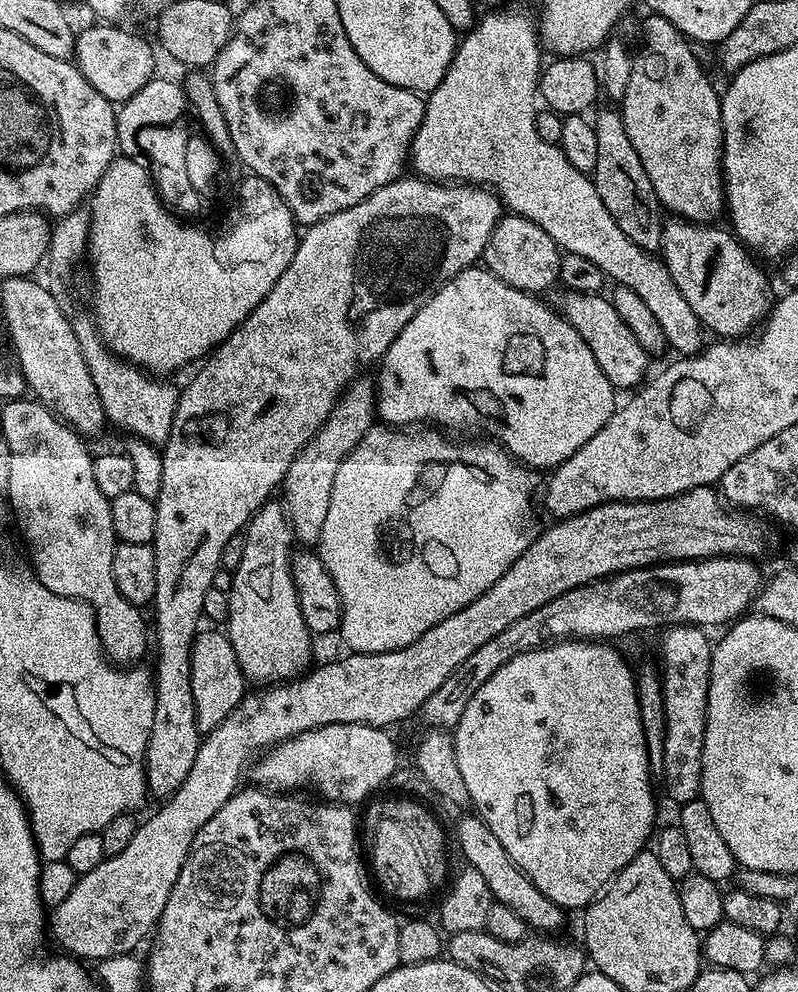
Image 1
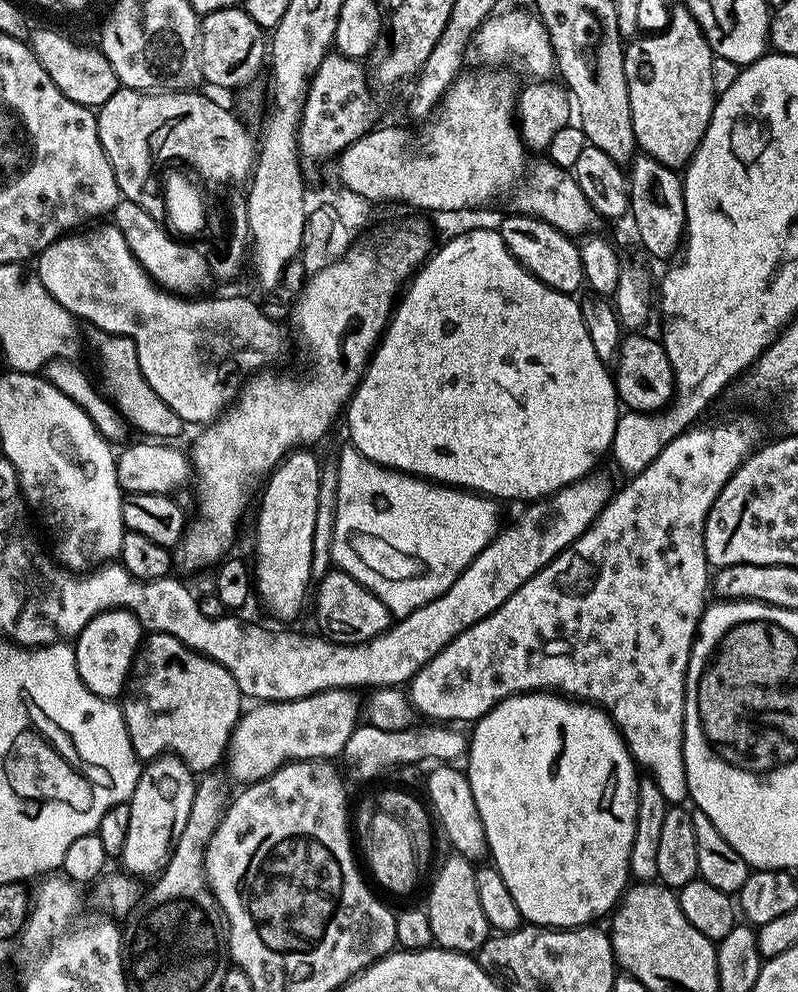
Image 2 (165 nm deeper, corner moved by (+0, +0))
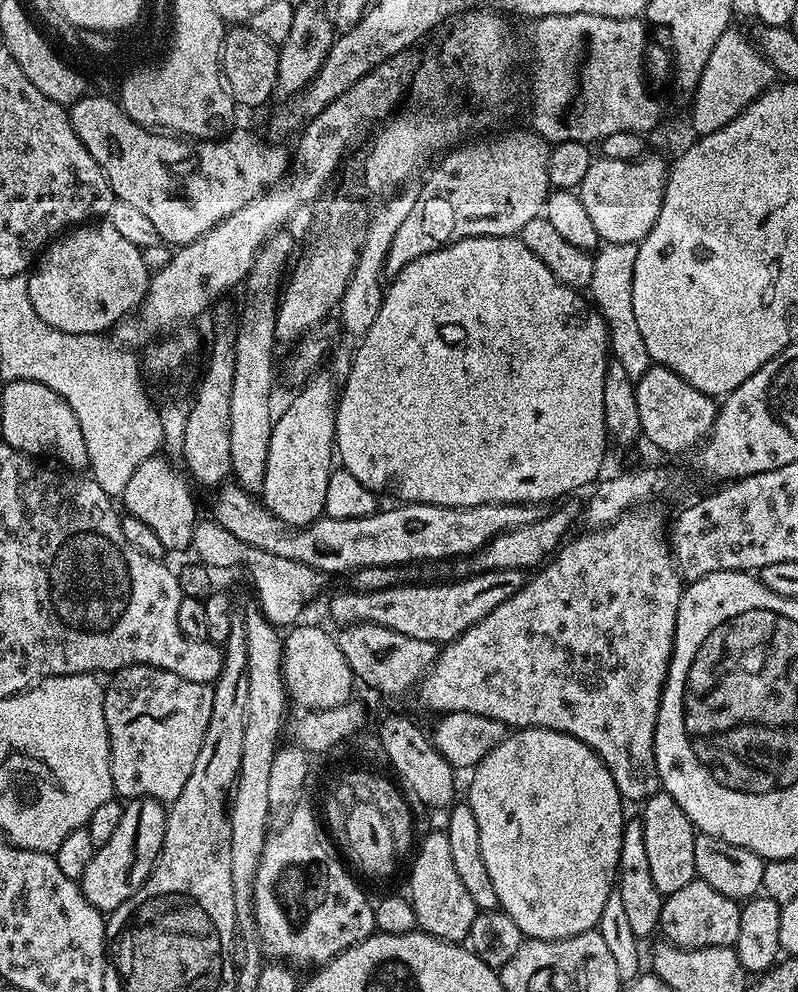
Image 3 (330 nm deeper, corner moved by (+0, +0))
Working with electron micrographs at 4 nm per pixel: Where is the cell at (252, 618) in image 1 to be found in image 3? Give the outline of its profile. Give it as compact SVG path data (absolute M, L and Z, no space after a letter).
M321 370L297 392L300 393L281 416L279 413L275 417L272 426L262 503L282 522L294 528L305 528L326 512L328 483L334 471L338 384L327 371Z

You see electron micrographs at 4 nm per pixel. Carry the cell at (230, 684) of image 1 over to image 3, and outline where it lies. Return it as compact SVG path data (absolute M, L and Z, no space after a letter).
M132 664L121 668L107 681L104 690L106 730L112 757L110 774L115 795L120 798L147 798L171 802L182 794L186 778L194 770L194 758L202 750L202 738L206 738L206 726L210 726L210 710L214 710L214 690L211 684L189 682L170 674L170 670L155 668L149 664Z

